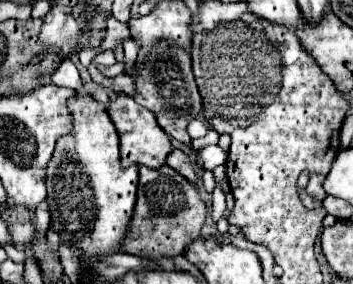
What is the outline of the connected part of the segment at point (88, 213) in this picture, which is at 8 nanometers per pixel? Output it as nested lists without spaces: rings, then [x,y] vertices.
[[[77,92],[73,98],[69,98],[67,106],[73,116],[73,132],[57,140],[53,158],[47,166],[47,202],[51,220],[61,236],[61,242],[73,242],[87,254],[113,254],[119,250],[119,244],[127,234],[127,224],[133,214],[135,190],[139,180],[137,166],[129,166],[127,170],[121,168],[119,136],[105,106],[101,106],[93,96],[83,92]]]

